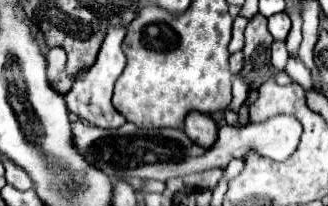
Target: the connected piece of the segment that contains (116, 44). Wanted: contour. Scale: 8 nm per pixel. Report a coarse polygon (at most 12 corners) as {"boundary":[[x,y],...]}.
{"boundary":[[110,26],[96,64],[66,108],[98,128],[120,128],[114,82],[126,66],[124,28]]}

